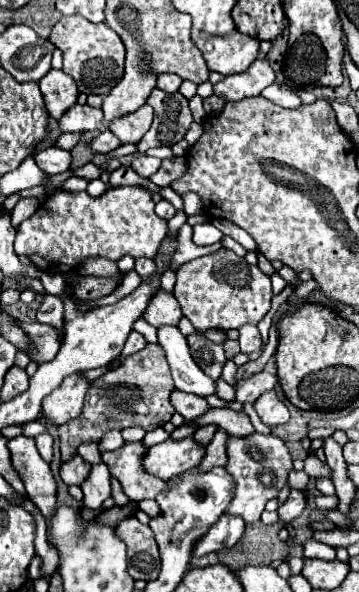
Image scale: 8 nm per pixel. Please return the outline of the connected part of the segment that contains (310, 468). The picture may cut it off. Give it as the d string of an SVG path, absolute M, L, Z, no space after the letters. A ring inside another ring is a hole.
M309 455L307 459L305 459L305 473L309 475L309 477L327 477L327 479L331 479L331 469L327 467L327 463L323 463L323 461L319 461L319 457L317 455Z

